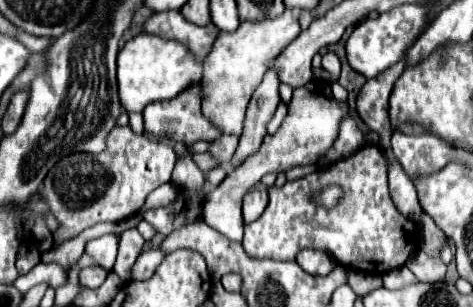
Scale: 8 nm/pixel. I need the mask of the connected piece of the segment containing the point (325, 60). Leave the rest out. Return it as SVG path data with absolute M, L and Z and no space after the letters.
M326 53L322 57L322 69L328 71L334 81L338 81L338 77L340 77L340 59L336 57L336 53Z

